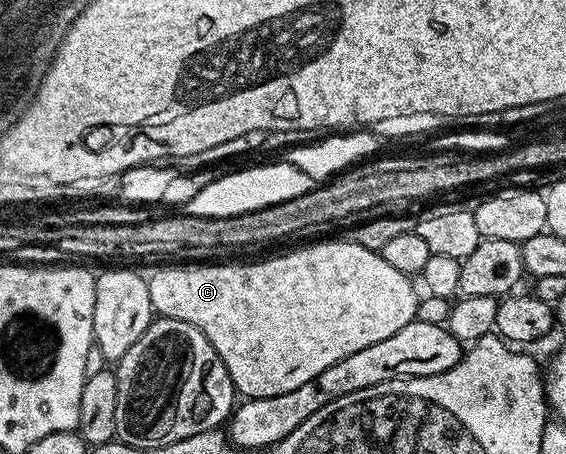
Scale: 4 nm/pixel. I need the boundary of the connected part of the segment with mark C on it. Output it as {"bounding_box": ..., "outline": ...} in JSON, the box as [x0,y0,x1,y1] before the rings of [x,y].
{"bounding_box":[148,239,419,398],"outline":[[[342,239],[342,241],[321,241],[318,245],[309,245],[306,249],[297,249],[294,253],[285,253],[282,257],[269,257],[266,261],[253,261],[250,265],[185,265],[182,269],[157,269],[148,274],[149,294],[154,310],[160,316],[171,319],[183,319],[183,323],[191,323],[207,335],[211,347],[223,359],[227,367],[227,375],[231,375],[234,390],[242,398],[270,397],[283,395],[283,391],[295,391],[295,387],[303,387],[310,379],[315,379],[319,371],[327,371],[339,359],[347,359],[347,355],[355,355],[355,351],[363,351],[363,347],[371,347],[371,343],[379,343],[399,331],[399,327],[407,327],[417,316],[417,303],[419,293],[413,290],[414,282],[405,273],[395,271],[380,255],[380,252],[359,247],[355,242]]]}

